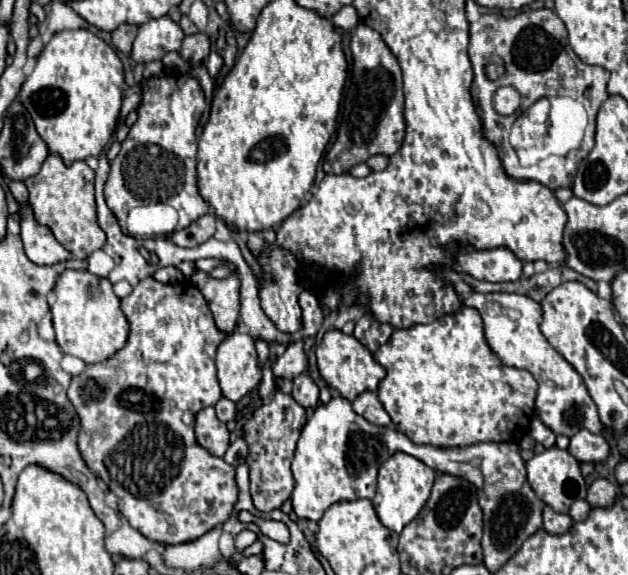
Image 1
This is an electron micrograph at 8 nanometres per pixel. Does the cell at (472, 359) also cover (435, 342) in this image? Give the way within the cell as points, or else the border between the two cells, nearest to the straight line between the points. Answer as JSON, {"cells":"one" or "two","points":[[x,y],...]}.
{"cells":"one","points":[[457,356]]}

